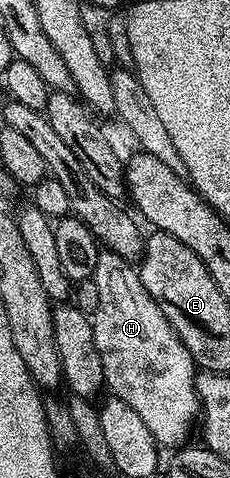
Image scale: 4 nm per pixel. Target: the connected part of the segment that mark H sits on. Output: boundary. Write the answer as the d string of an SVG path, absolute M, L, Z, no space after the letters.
M108 249L98 250L92 280L99 289L99 305L91 318L95 349L99 349L99 361L103 361L105 387L139 413L162 448L184 448L190 442L189 434L194 434L201 409L197 399L199 368L187 345L179 341L163 309L143 289L138 268L130 260Z

